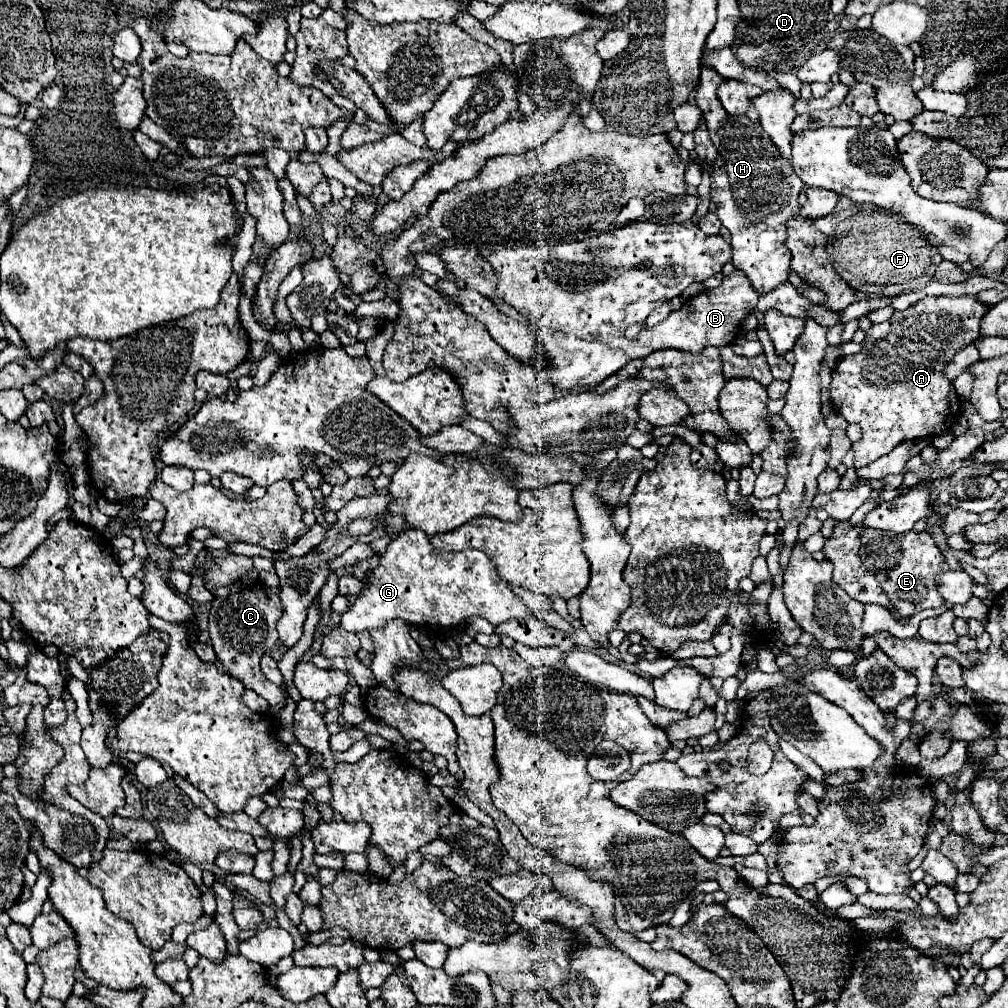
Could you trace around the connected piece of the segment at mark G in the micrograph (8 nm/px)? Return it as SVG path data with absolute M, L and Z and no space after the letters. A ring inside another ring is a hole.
M411 528L391 542L379 566L369 574L367 588L353 600L339 624L347 632L363 632L379 628L383 622L403 618L415 626L451 630L459 628L469 616L481 616L497 626L511 618L527 618L533 614L511 592L509 582L503 582L503 578L495 574L495 566L491 566L479 550L441 552L431 546L423 530Z

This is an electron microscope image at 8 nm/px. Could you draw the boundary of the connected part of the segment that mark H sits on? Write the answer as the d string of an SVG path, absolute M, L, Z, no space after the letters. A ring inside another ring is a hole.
M703 66L697 86L697 106L703 110L711 142L717 148L717 160L711 174L711 200L717 204L721 224L731 232L733 266L747 274L759 296L787 282L791 254L783 246L787 234L787 218L799 212L797 196L803 190L803 180L793 172L791 162L781 158L777 146L765 134L759 122L749 118L731 118L719 98L717 88L723 78Z

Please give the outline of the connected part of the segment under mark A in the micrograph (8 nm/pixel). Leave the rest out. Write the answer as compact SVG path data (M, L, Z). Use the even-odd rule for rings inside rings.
M927 296L903 312L895 312L889 322L873 324L867 330L863 352L845 356L833 368L831 402L837 414L849 424L859 424L863 436L853 444L853 466L863 468L873 460L889 454L897 444L905 440L917 440L937 436L945 432L959 418L959 398L953 384L943 378L943 368L963 346L975 342L979 336L979 322L991 304L979 302L977 296Z

